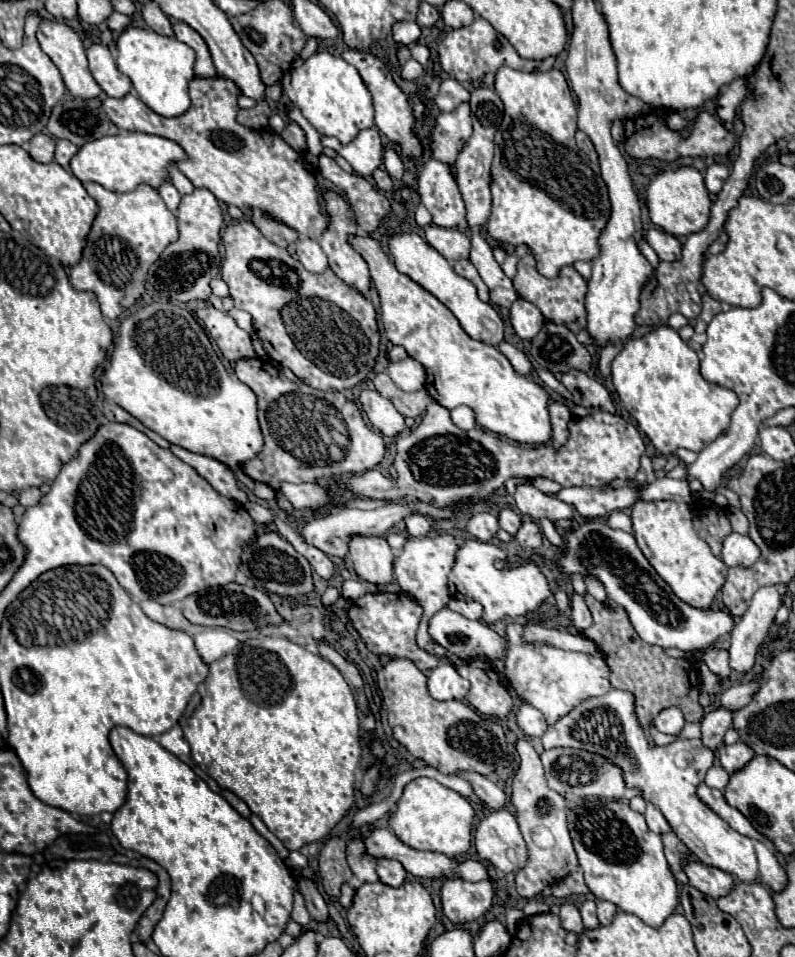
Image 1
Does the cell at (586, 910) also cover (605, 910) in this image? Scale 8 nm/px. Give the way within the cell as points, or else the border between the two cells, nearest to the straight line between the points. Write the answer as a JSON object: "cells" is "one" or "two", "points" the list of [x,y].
{"cells":"two","points":[[595,899],[596,913],[600,925]]}

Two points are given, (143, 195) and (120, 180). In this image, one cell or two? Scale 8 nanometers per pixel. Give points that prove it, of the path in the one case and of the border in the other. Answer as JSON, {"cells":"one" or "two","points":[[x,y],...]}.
{"cells":"two","points":[[83,183],[96,182],[103,186],[103,188],[118,193],[133,191],[141,184],[148,184],[151,188],[158,191]]}

